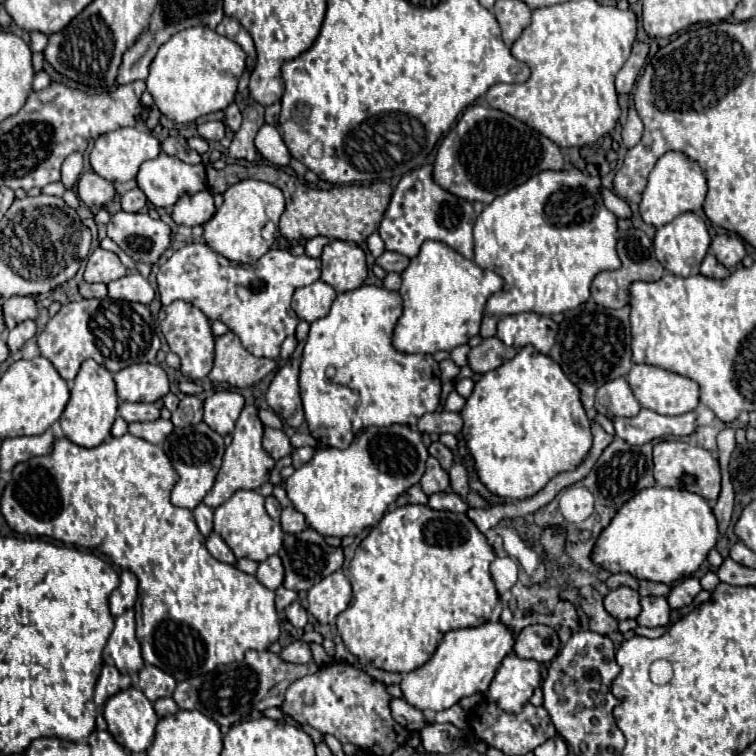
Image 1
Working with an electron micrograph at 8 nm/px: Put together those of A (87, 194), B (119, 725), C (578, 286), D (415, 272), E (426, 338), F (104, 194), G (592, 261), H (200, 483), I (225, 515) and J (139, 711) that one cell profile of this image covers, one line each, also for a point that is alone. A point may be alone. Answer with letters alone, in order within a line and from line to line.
A F
B J
C G
D E
H
I

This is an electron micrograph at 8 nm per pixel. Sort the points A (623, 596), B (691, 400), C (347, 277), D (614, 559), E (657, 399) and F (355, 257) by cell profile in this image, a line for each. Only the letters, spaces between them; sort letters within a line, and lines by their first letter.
A
B E
C F
D

